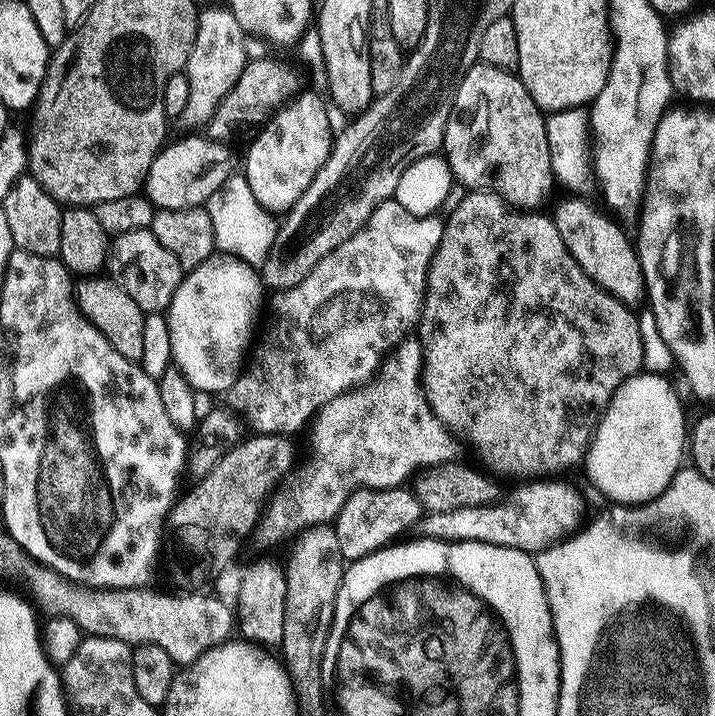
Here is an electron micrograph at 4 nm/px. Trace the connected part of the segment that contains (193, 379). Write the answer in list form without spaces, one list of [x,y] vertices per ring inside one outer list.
[[[211,254],[205,257],[201,264],[181,279],[178,290],[166,307],[172,364],[180,369],[186,382],[198,392],[223,393],[240,375],[246,363],[246,353],[253,343],[252,323],[255,322],[256,311],[260,308],[262,276],[249,261],[236,254],[227,255]]]

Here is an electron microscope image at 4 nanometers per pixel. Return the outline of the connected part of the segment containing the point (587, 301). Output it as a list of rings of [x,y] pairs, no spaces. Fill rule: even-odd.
[[[472,190],[464,196],[456,204],[456,209],[444,220],[444,233],[438,242],[438,250],[432,256],[432,265],[428,268],[428,282],[424,285],[424,306],[420,309],[420,319],[418,321],[418,339],[422,349],[422,383],[424,386],[424,395],[428,398],[428,405],[432,407],[432,413],[444,423],[444,427],[449,432],[455,434],[461,441],[465,440],[468,444],[476,447],[476,452],[493,468],[496,472],[505,472],[508,476],[520,476],[516,478],[544,478],[549,474],[560,474],[563,468],[572,468],[581,463],[584,457],[588,455],[588,446],[592,443],[592,434],[596,431],[597,424],[600,423],[600,417],[604,414],[604,409],[611,402],[613,394],[618,391],[621,384],[628,379],[629,376],[635,375],[640,369],[640,363],[644,360],[644,336],[640,333],[640,324],[636,321],[636,316],[629,305],[611,296],[606,289],[600,287],[595,280],[584,272],[582,266],[572,256],[570,250],[562,234],[558,232],[558,226],[552,220],[551,215],[545,214],[540,210],[521,210],[508,203],[498,192],[491,190]]]

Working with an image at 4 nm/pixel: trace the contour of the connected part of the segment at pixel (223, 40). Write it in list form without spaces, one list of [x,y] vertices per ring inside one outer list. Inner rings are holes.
[[[231,7],[224,8],[208,8],[199,13],[196,18],[196,37],[194,38],[194,46],[188,55],[188,63],[186,71],[188,81],[190,82],[190,98],[186,98],[186,106],[180,111],[178,123],[182,127],[188,128],[184,130],[196,130],[199,124],[204,124],[213,119],[216,115],[216,108],[226,98],[228,91],[238,81],[239,75],[242,74],[245,64],[250,59],[248,53],[248,44],[246,34],[242,30],[242,26],[238,26],[238,18],[234,18]]]

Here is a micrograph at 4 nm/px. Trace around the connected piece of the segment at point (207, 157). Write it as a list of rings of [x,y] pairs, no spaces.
[[[188,134],[185,140],[165,143],[154,158],[142,188],[157,209],[203,205],[233,175],[231,150],[220,140],[196,135],[200,134]]]

